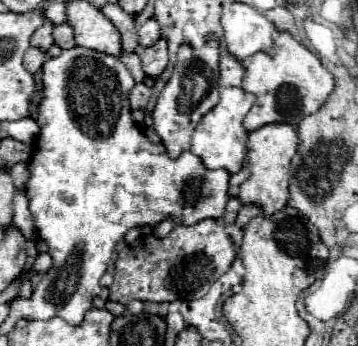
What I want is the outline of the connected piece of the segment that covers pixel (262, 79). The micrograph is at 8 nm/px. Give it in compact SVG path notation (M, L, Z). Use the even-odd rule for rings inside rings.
M280 34L282 40L274 42L274 56L266 52L256 52L244 60L246 76L242 90L256 96L254 106L246 114L246 132L262 128L274 122L300 122L304 116L316 112L334 88L332 74L322 66L316 54L312 54L304 44L292 38L292 34Z

